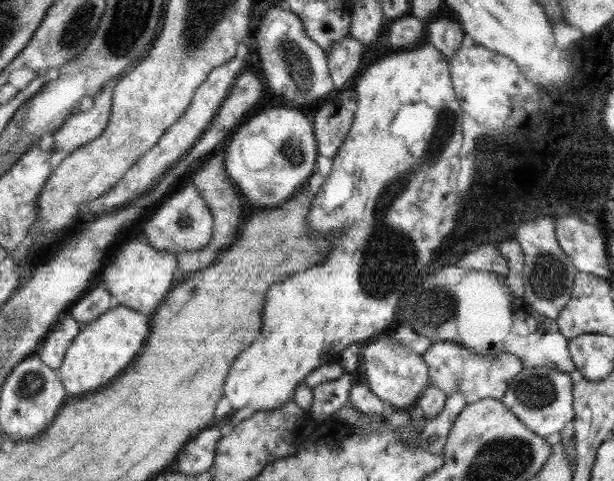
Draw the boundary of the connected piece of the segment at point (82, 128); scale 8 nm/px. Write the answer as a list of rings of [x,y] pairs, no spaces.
[[[121,75],[107,81],[95,98],[94,107],[86,112],[71,114],[68,123],[64,122],[53,133],[55,150],[60,149],[68,154],[76,148],[94,141],[108,126],[113,105],[114,87]]]

